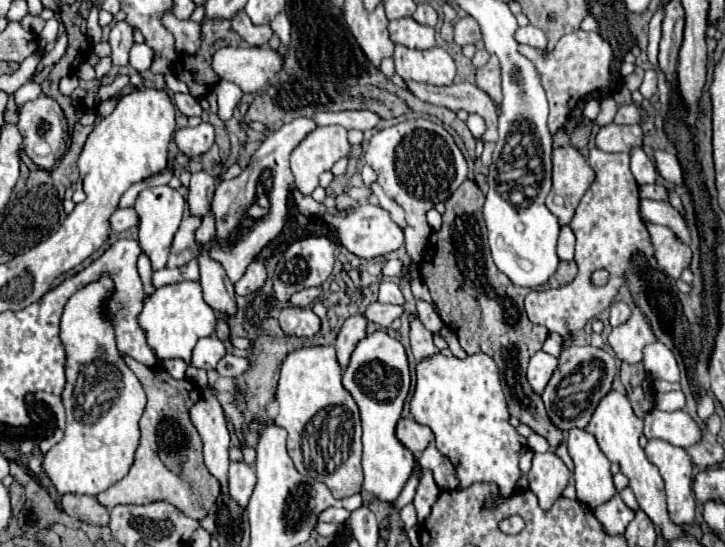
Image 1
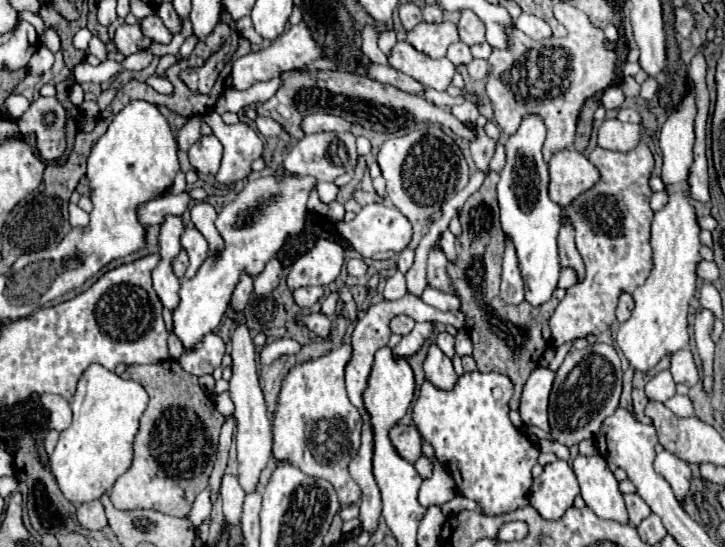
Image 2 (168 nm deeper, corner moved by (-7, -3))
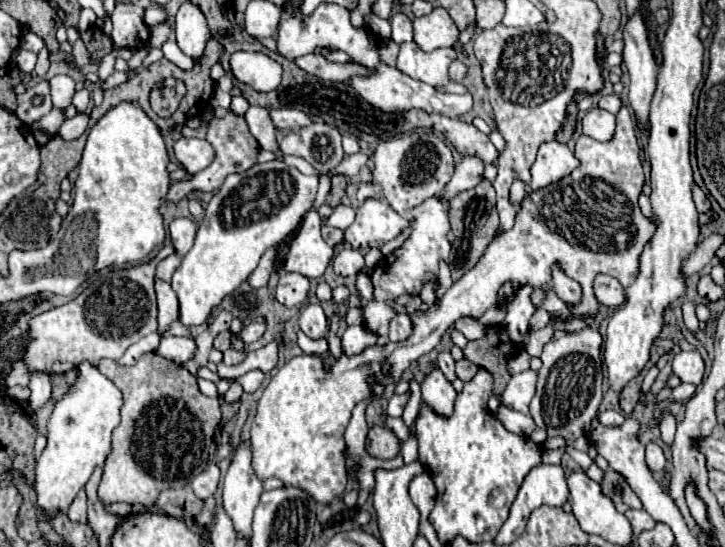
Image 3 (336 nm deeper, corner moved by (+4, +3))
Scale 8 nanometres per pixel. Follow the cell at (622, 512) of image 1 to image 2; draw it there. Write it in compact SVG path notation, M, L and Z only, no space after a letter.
M626 494L624 496L626 508L628 508L628 518L630 518L630 526L638 526L652 510L648 508L648 504L638 496L638 494Z

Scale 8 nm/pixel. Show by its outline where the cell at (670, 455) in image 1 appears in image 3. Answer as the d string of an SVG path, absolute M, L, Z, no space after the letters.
M649 442L649 444L645 446L645 462L647 462L647 466L649 466L651 470L659 470L659 472L661 472L661 470L665 468L667 460L665 460L665 454L663 454L663 450L661 450L659 444Z

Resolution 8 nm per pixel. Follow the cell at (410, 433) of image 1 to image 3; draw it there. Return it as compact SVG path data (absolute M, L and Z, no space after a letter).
M373 426L369 430L367 436L367 452L373 458L381 458L381 460L391 460L399 454L401 450L401 442L397 440L397 436L385 428L385 426Z

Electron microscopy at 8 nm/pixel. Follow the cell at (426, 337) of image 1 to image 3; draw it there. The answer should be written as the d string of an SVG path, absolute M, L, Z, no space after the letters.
M435 368L433 372L427 374L427 378L421 384L421 392L423 392L423 402L437 412L439 416L449 418L453 414L453 404L455 404L455 388L453 384L441 374L439 368Z

